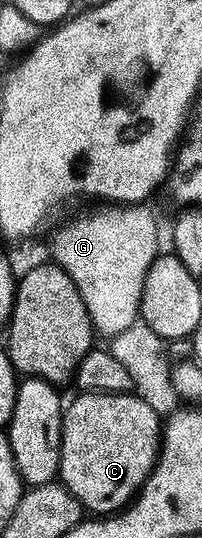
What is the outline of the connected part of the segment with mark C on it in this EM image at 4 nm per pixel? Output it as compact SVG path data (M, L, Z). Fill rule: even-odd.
M81 392L73 399L67 402L64 409L64 422L62 423L62 431L60 432L60 471L59 480L66 488L71 491L74 496L80 500L81 506L85 510L88 509L92 515L111 515L127 506L129 502L135 498L138 490L143 486L145 479L152 474L152 468L156 466L156 459L160 455L160 438L162 436L162 417L156 413L154 408L141 399L140 396L133 395L131 392L123 393L106 393L106 392Z

